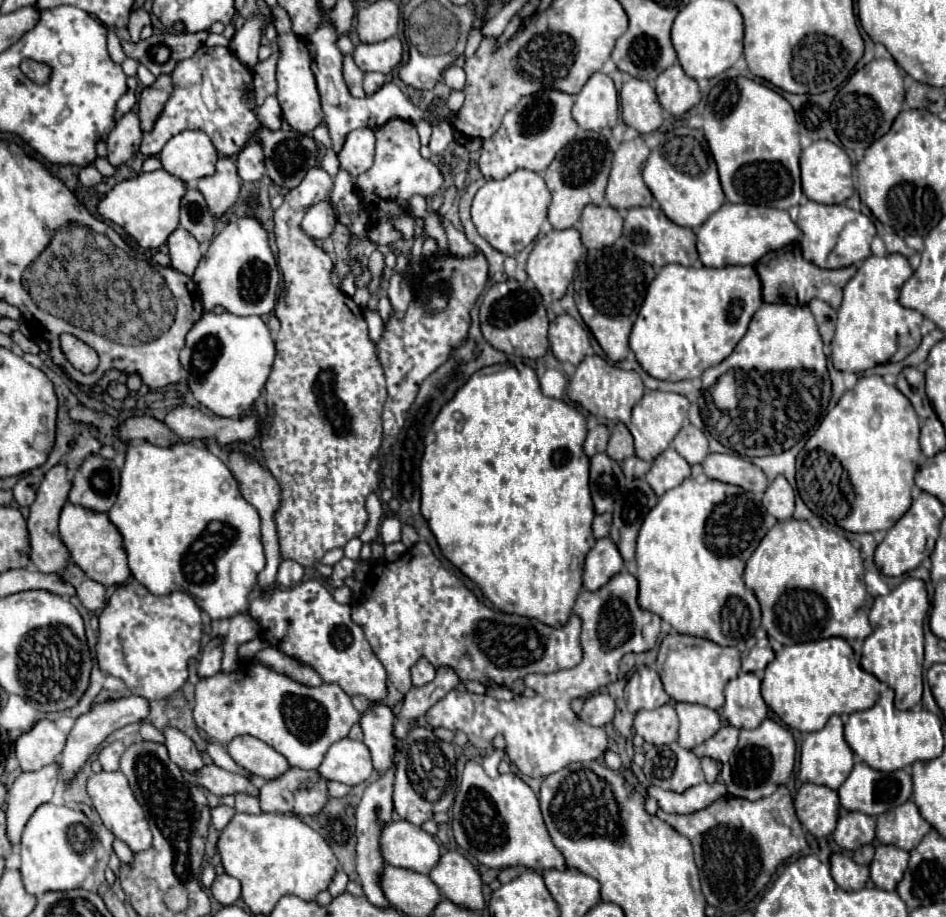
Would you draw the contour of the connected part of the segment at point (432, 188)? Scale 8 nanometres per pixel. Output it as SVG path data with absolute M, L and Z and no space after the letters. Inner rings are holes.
M395 118L377 130L375 164L367 172L359 174L355 182L369 210L369 216L375 220L373 228L367 230L367 238L377 244L393 244L395 240L401 238L401 234L393 228L393 224L385 218L385 214L395 214L395 216L407 214L407 206L409 206L407 200L413 194L421 194L421 196L437 194L443 184L443 176L431 160L425 160L419 154L419 136L415 126L411 122Z

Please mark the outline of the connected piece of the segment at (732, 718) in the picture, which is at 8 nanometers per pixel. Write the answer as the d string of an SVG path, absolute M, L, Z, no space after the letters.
M741 672L725 686L723 718L735 728L757 728L767 718L767 704L759 692L761 680L755 674Z

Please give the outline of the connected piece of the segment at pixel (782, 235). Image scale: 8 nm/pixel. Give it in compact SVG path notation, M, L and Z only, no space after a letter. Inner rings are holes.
M725 202L697 232L697 252L703 266L725 268L725 266L747 266L755 264L767 252L779 250L791 242L801 240L801 230L789 218L787 210L731 204Z

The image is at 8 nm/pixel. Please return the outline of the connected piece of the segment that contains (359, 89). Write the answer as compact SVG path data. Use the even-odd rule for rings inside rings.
M345 56L343 58L343 76L345 76L349 92L355 98L363 98L365 96L365 92L363 92L363 72L353 62L353 56Z

